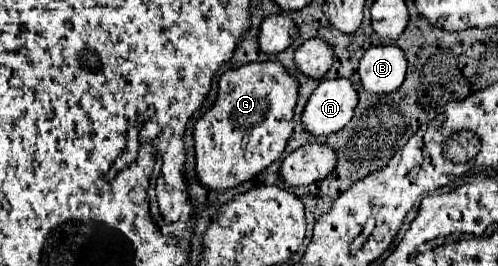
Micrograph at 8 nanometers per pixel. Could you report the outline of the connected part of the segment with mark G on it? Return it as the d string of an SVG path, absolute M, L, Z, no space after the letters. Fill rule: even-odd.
M277 61L227 69L219 77L217 101L197 119L193 129L197 181L211 191L227 191L253 179L279 159L293 131L291 119L297 103L297 87L297 79Z

